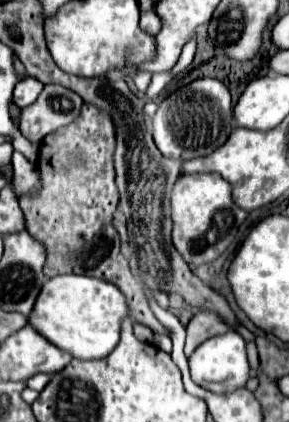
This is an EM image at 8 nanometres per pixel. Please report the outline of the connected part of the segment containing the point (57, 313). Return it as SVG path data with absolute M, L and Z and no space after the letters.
M55 276L45 282L35 310L29 314L31 322L45 338L73 354L73 358L93 360L107 356L119 342L123 318L129 314L125 294L111 282L91 276Z

